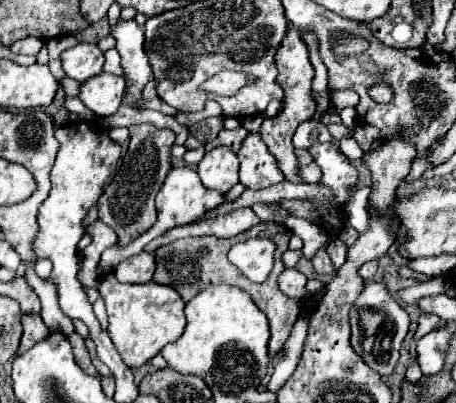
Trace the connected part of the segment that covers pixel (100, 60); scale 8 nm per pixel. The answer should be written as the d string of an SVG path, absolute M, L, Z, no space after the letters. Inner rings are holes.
M80 42L74 48L62 52L62 68L66 76L86 82L88 78L96 76L104 68L104 52L96 44Z

